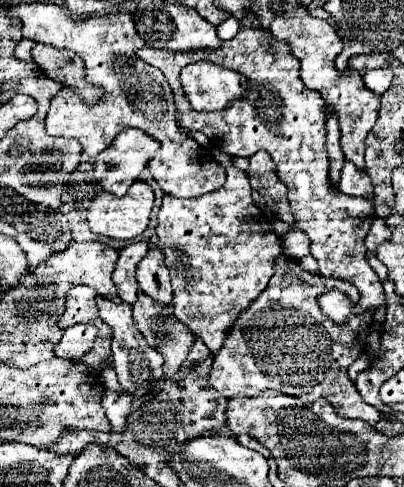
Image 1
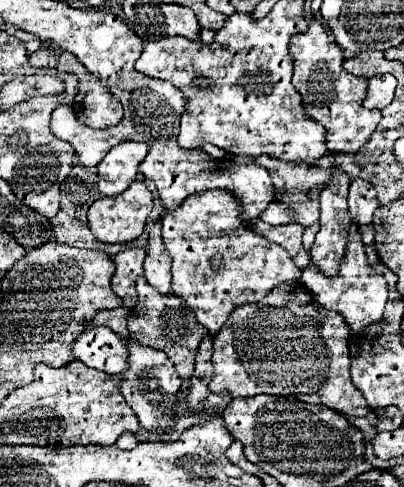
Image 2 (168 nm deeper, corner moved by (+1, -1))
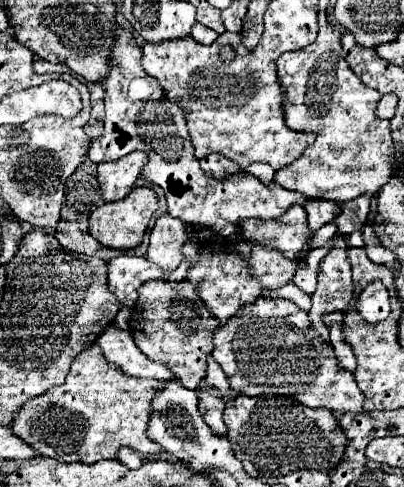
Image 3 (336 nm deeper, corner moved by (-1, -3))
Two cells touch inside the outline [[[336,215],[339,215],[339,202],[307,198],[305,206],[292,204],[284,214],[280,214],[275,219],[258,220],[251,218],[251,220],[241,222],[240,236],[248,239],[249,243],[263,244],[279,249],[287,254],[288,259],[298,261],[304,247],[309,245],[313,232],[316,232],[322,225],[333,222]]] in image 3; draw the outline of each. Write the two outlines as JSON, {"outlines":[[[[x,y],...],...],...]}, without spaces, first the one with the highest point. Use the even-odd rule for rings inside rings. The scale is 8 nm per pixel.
{"outlines":[[[[307,198],[305,211],[308,229],[316,232],[319,227],[333,222],[333,218],[339,215],[339,202]]],[[[292,204],[284,214],[275,219],[251,218],[240,225],[240,236],[248,239],[249,243],[271,246],[287,254],[288,259],[297,261],[313,236],[307,226],[305,206],[299,204]]]]}

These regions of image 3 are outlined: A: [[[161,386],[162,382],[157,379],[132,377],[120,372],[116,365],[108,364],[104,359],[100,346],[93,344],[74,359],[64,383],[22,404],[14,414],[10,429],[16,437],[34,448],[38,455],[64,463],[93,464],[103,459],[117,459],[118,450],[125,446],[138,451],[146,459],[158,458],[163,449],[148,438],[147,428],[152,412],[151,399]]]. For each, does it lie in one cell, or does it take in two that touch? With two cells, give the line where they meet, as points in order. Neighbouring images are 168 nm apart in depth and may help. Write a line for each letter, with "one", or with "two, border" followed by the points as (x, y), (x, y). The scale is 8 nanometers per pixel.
A: one

